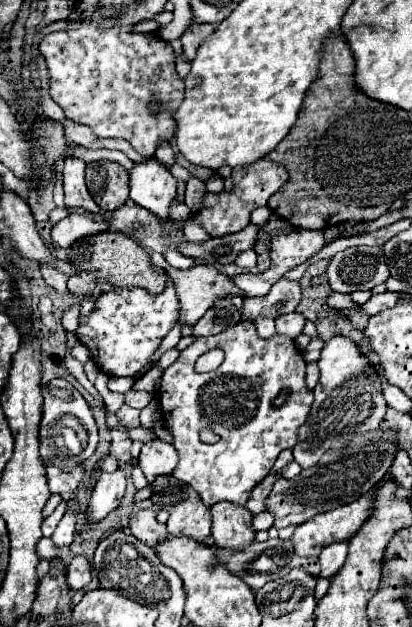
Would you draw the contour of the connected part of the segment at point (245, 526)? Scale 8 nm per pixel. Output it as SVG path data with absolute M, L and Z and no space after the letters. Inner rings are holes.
M217 502L211 510L213 516L213 540L221 548L245 548L253 542L251 512L245 506L233 506L231 502Z

